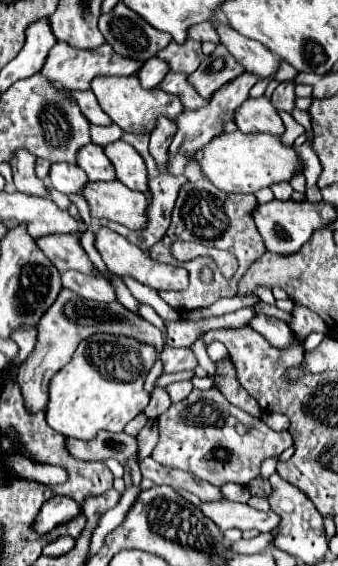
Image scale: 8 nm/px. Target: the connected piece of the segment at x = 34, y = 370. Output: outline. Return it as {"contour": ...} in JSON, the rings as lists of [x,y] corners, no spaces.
{"contour":[[[67,288],[57,296],[55,304],[43,314],[37,328],[39,328],[39,336],[37,336],[35,350],[27,356],[27,360],[19,366],[19,372],[17,372],[17,380],[29,412],[39,412],[47,406],[49,380],[71,360],[73,352],[77,350],[77,344],[97,332],[135,336],[143,342],[155,344],[155,348],[159,350],[163,348],[161,330],[155,328],[151,322],[143,320],[141,316],[135,316],[133,312],[127,312],[127,308],[123,308],[119,302],[117,302],[117,308],[105,308],[105,304],[95,304],[95,300],[81,298]]]}

